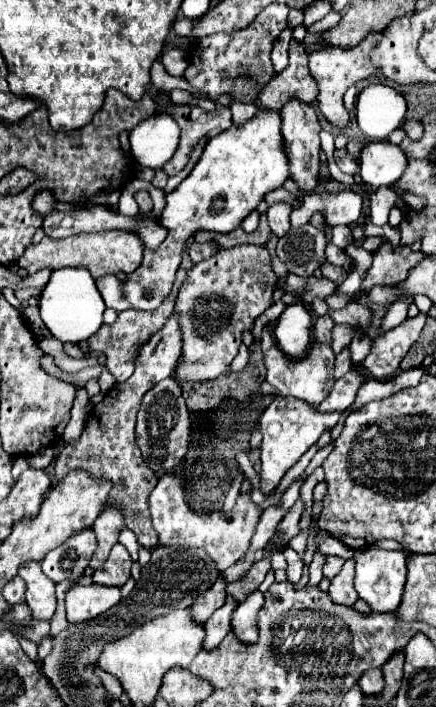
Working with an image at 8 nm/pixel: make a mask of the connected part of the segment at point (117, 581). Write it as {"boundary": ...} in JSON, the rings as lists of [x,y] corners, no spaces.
{"boundary":[[[115,544],[105,568],[99,568],[93,572],[93,582],[101,586],[117,586],[121,588],[129,580],[131,570],[131,556],[123,544]]]}

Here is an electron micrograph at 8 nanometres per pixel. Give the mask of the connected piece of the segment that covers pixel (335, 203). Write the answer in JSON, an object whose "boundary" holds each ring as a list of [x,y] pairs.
{"boundary":[[[345,190],[339,194],[329,194],[329,192],[311,192],[303,194],[305,204],[297,206],[291,212],[291,224],[293,228],[309,224],[313,214],[323,216],[325,230],[331,230],[339,224],[343,226],[355,226],[361,218],[363,212],[363,200],[355,190]]]}

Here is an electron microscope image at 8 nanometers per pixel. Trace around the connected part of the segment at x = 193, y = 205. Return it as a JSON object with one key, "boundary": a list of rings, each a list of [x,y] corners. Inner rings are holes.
{"boundary":[[[259,110],[255,118],[243,126],[231,126],[231,130],[211,138],[191,174],[171,194],[165,196],[165,208],[159,216],[159,226],[167,230],[167,238],[159,244],[159,248],[151,250],[145,246],[143,262],[135,272],[129,274],[127,284],[121,284],[115,276],[101,276],[97,280],[97,288],[107,308],[113,308],[115,312],[129,308],[155,310],[171,292],[175,272],[183,258],[185,242],[201,230],[221,234],[235,230],[259,206],[267,192],[283,186],[287,176],[289,162],[283,150],[281,118],[277,112]],[[145,288],[151,290],[149,300],[143,298]]]}

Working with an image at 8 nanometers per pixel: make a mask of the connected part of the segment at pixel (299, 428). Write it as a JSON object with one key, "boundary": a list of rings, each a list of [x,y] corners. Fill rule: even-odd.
{"boundary":[[[275,396],[269,408],[263,412],[259,430],[263,434],[261,444],[261,472],[259,484],[265,496],[271,496],[279,486],[285,472],[299,462],[299,458],[319,440],[319,436],[337,426],[343,412],[319,412],[313,404],[303,404],[303,400],[293,400],[291,396]]]}

